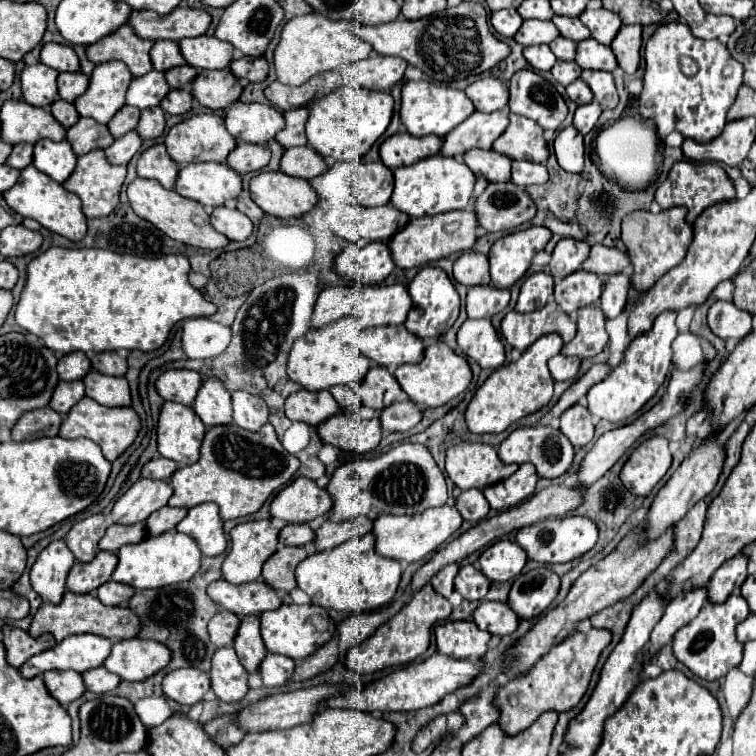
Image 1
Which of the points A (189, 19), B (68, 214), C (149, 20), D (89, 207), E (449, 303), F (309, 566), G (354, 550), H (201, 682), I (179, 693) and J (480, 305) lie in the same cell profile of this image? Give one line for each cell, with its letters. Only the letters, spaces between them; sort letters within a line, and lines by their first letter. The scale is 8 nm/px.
A C
B
D
E
F G
H I
J

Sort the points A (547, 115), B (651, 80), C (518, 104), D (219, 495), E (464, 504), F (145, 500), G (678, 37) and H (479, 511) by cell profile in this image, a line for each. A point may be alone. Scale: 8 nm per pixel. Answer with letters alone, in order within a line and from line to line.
A C
B G
D
E H
F

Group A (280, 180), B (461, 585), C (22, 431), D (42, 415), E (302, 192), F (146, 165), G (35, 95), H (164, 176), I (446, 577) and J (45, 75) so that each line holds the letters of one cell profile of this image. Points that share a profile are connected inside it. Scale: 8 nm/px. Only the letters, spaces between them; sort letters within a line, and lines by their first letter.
A E
B
C D
F H
G J
I

